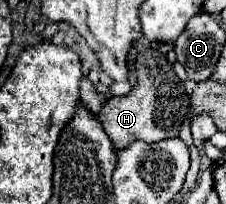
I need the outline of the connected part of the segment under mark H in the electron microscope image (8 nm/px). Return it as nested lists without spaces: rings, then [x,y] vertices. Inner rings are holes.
[[[149,49],[137,59],[137,85],[127,97],[113,97],[103,103],[99,121],[111,139],[115,151],[129,147],[129,143],[141,139],[145,143],[157,143],[161,139],[177,137],[179,127],[189,109],[189,95],[183,89],[183,83],[173,73],[173,67],[167,63],[165,55],[157,49]],[[159,95],[159,103],[157,103]]]

